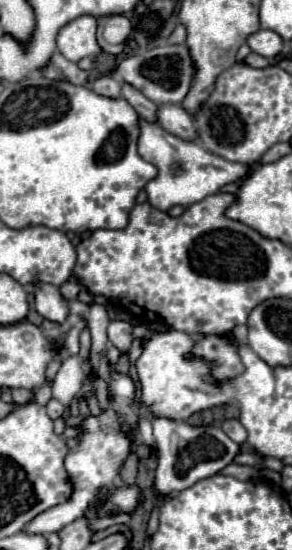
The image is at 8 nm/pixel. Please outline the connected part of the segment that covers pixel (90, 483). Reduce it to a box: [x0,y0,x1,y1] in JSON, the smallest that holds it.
[26,410,138,534]

